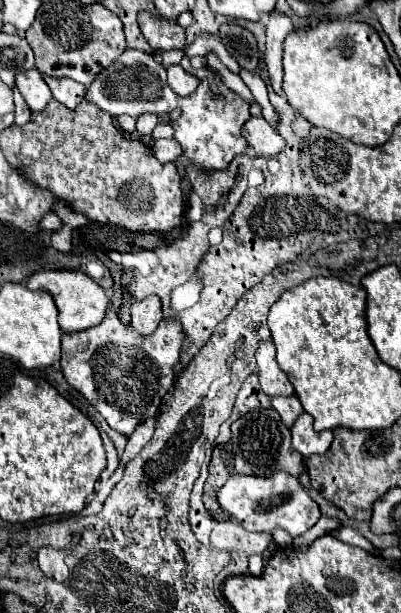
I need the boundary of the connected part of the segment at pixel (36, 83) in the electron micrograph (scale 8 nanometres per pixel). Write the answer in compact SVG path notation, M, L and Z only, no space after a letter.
M30 70L28 74L18 74L16 86L18 86L20 94L24 96L26 104L34 112L42 110L50 100L50 88L46 86L46 82L38 70Z

